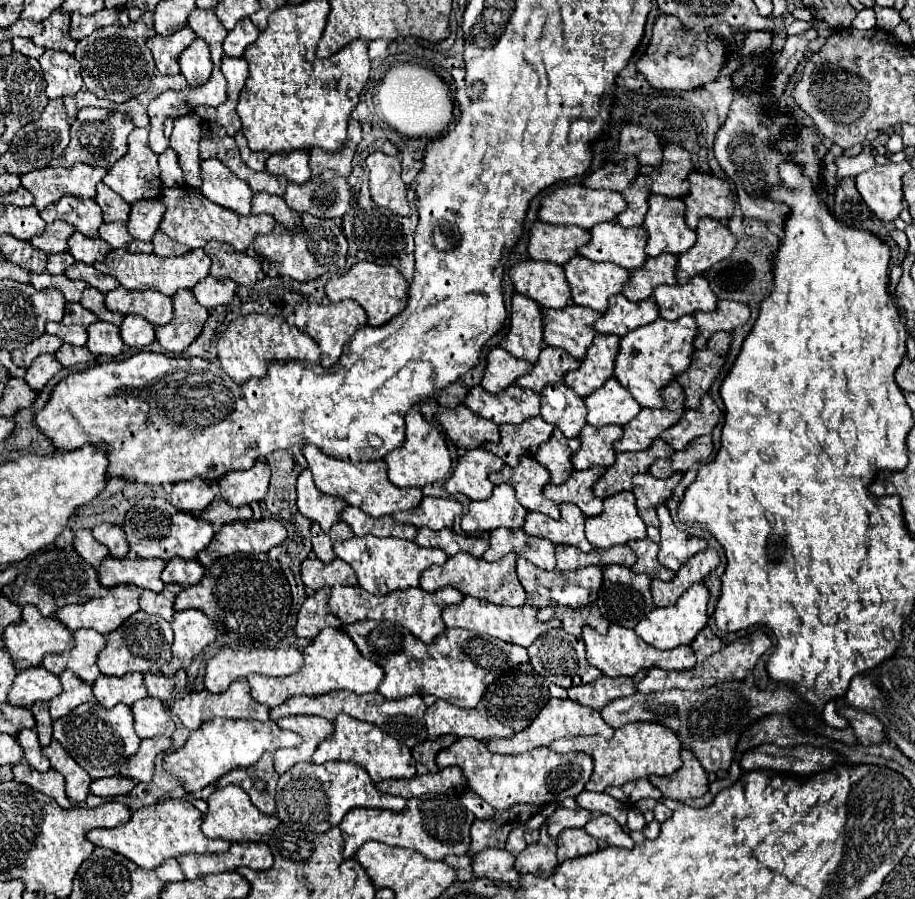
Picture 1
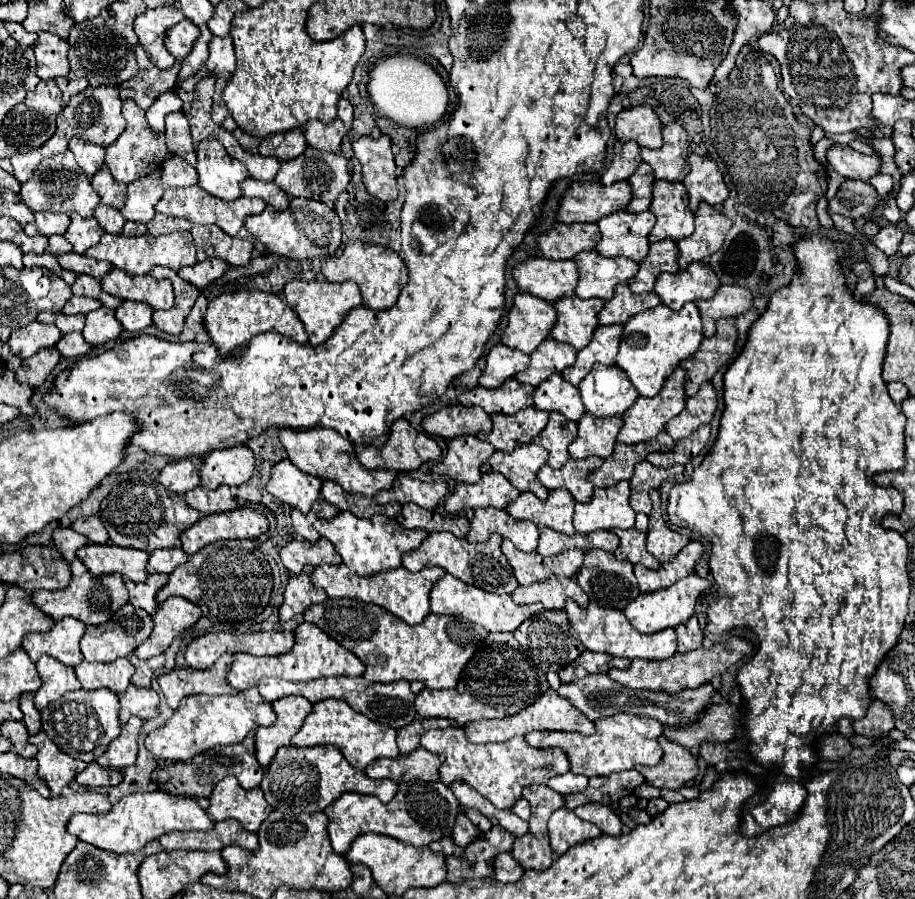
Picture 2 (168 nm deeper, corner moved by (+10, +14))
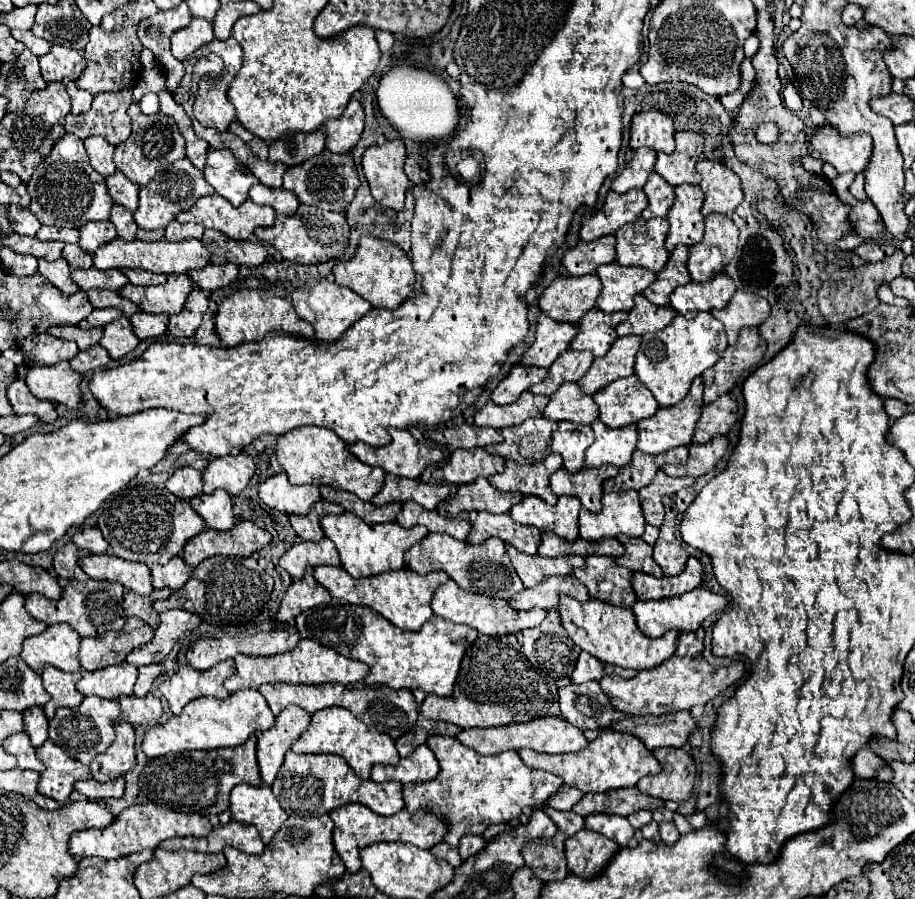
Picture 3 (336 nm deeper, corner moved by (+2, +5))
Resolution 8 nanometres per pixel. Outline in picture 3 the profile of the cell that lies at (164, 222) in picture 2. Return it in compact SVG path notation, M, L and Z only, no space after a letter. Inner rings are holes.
M171 221L165 229L165 239L167 241L183 241L183 239L201 239L203 235L203 227L197 223L179 223L179 221Z

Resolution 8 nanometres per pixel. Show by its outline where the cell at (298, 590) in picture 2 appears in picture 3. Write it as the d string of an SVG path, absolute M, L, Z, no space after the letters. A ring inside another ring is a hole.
M309 573L299 579L299 581L293 581L293 585L287 589L283 601L281 601L281 607L279 607L279 613L277 613L277 619L279 623L287 625L291 623L299 613L315 607L315 605L321 605L321 603L327 603L331 599L329 591L325 587L321 587Z

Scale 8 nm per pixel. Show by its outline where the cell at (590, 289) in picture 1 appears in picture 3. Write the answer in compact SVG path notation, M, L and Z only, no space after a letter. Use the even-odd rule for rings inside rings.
M617 263L599 265L595 273L603 283L597 307L605 313L629 311L633 307L633 297L637 293L643 293L657 277L647 269L621 267Z

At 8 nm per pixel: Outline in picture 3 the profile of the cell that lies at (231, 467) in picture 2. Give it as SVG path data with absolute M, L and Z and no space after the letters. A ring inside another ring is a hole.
M247 453L211 459L203 471L203 493L225 489L229 495L239 495L255 475L255 461Z

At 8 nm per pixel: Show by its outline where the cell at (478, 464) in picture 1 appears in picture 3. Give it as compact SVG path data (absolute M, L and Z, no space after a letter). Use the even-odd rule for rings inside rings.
M457 449L451 453L449 461L445 461L435 471L441 479L455 485L465 485L475 481L477 477L491 477L495 473L503 473L505 459L499 455L491 455L485 449Z

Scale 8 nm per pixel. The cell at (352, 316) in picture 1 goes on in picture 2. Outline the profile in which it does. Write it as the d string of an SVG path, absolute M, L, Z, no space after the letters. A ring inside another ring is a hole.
M325 278L291 280L283 288L283 296L285 296L285 302L301 318L311 346L323 344L333 334L333 330L343 322L349 310L361 306L361 292L353 282L327 282Z

